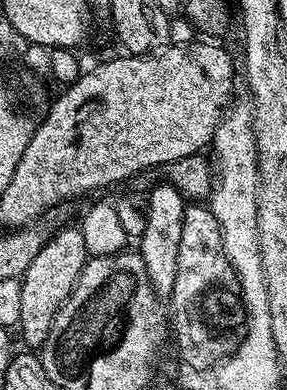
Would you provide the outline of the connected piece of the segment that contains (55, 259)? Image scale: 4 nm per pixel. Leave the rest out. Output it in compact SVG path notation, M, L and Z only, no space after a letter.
M78 227L72 229L56 228L51 238L37 251L33 263L23 272L19 281L21 287L21 315L18 332L23 332L24 346L42 347L49 335L49 327L53 327L53 319L60 307L67 302L85 263L89 259L85 239Z

